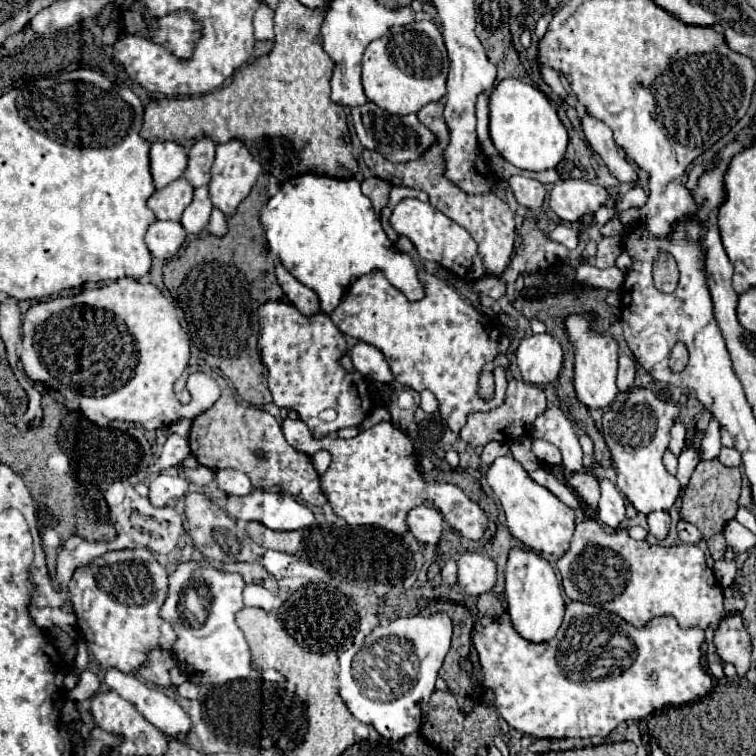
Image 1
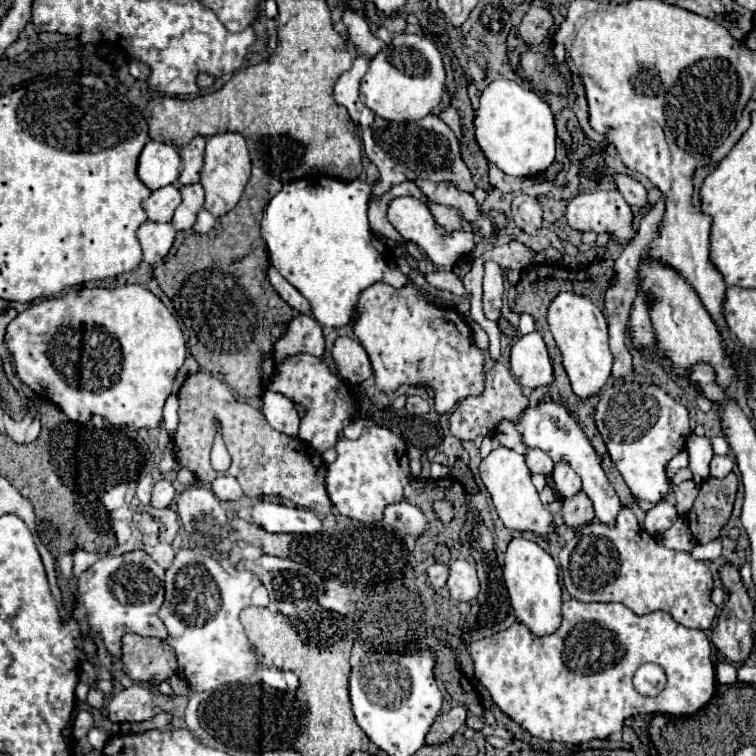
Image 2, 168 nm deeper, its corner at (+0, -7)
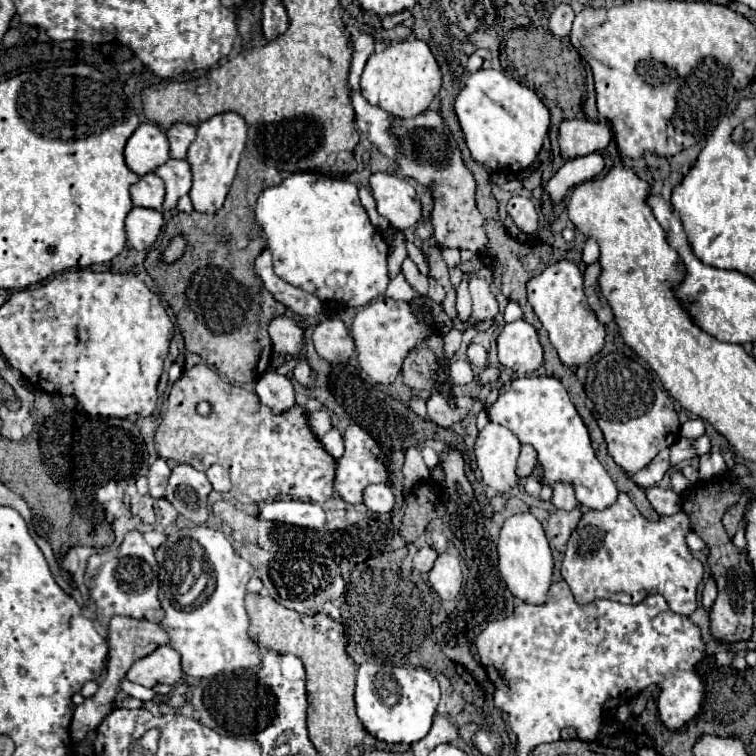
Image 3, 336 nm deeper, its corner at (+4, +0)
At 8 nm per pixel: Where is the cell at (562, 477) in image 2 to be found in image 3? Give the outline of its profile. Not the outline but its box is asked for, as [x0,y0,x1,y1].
[551,485,579,511]

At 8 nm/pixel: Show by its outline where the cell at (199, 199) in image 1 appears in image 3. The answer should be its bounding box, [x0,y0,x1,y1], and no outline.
[155,159,191,209]

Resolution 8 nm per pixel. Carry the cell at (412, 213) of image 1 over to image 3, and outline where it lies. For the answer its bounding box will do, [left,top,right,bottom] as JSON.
[369,173,421,231]

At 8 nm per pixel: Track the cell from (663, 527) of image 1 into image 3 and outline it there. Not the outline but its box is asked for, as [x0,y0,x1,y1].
[647,485,681,515]

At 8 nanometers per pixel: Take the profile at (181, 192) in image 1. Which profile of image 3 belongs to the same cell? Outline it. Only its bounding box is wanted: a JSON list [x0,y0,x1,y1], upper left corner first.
[131,173,165,209]

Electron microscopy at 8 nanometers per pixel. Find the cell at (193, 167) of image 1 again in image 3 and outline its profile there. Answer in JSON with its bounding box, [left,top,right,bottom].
[165,123,195,159]

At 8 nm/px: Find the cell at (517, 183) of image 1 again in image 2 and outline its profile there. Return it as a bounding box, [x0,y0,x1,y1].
[511,194,543,234]

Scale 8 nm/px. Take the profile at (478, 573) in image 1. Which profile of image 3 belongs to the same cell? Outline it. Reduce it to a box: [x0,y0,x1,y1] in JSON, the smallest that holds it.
[427,553,463,601]

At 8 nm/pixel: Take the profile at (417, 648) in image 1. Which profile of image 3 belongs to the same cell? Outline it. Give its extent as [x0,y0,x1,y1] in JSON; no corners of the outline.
[355,663,439,745]

